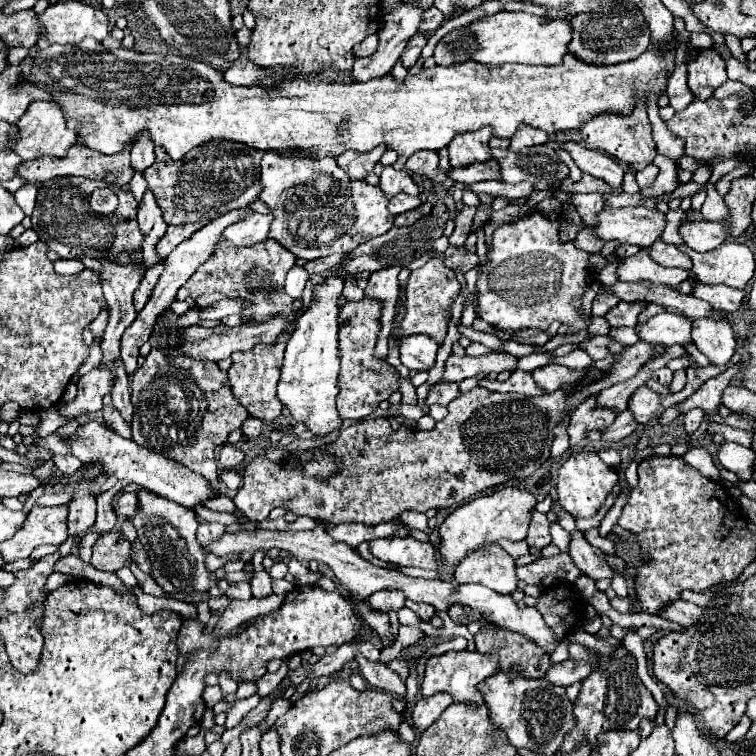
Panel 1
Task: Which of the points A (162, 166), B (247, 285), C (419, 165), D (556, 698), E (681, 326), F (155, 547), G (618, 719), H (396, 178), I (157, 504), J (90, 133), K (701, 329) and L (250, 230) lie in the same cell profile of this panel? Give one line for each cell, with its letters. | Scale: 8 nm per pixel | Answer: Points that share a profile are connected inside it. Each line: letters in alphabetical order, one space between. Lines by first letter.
A
B
C
D
E
F I
G
H
J
K
L

